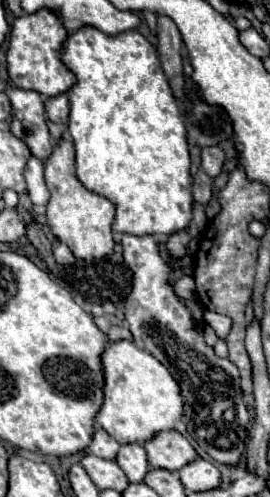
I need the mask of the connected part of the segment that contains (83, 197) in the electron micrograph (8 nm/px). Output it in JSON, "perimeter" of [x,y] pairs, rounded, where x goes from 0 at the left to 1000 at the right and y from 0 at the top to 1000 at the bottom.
{"perimeter":[[[237,276],[200,296],[193,312],[163,328],[163,360],[185,380],[185,404],[170,416],[170,445],[193,469],[244,489],[289,521],[370,521],[415,509],[415,449],[422,449],[422,412],[363,392],[326,384],[281,356],[281,324],[274,324],[274,288],[259,276]]]}

